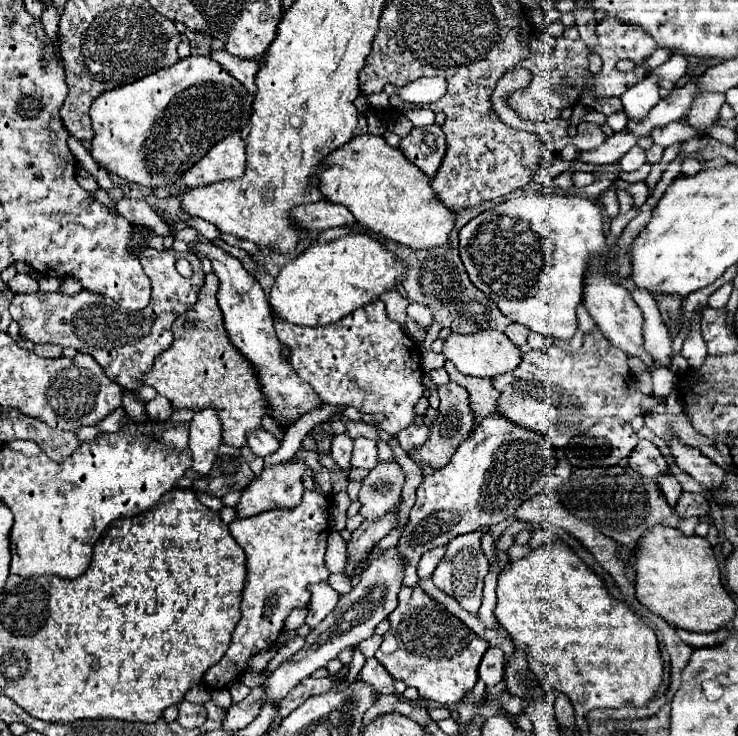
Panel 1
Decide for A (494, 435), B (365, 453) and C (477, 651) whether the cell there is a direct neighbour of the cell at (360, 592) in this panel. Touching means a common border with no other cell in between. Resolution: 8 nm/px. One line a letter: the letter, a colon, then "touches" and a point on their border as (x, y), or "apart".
A: touches (405, 564)
B: apart
C: touches (397, 601)

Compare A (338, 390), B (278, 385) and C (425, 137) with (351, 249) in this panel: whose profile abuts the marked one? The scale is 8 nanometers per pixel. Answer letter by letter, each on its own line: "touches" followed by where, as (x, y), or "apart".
A: touches (324, 325)
B: touches (270, 309)
C: apart

